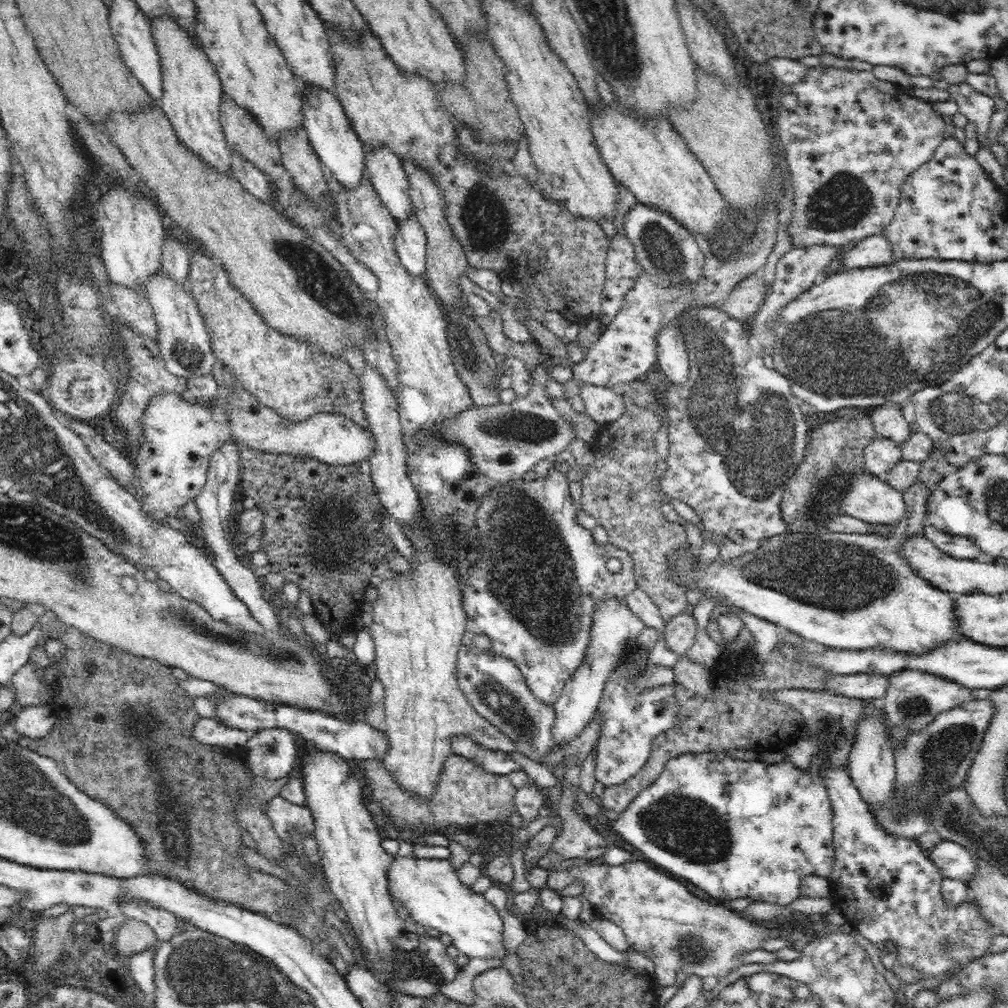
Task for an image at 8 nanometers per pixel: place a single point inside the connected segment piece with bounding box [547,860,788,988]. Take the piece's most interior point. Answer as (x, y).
(659, 916)

